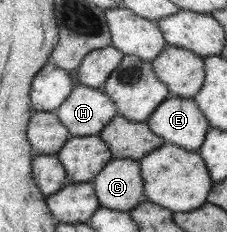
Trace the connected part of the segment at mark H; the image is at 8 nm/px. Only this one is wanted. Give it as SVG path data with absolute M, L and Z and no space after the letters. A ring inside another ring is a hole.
M77 83L55 115L72 136L97 136L99 131L117 114L113 101L103 90Z

